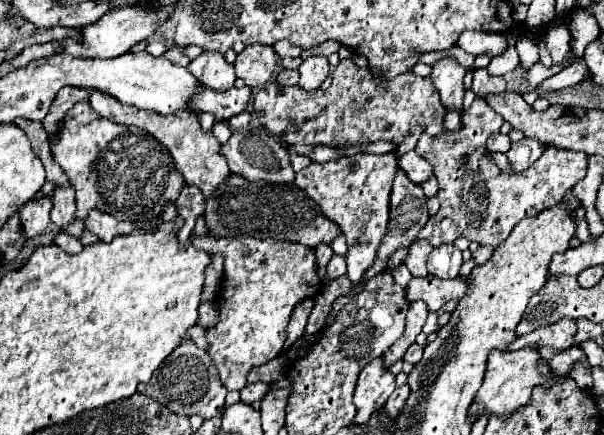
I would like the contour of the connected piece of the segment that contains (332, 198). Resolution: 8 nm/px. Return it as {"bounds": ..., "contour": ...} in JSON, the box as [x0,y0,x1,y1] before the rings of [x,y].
{"bounds":[296,154,398,282],"contour":[[[354,154],[344,156],[338,162],[318,164],[312,162],[300,172],[296,172],[296,186],[300,186],[316,204],[322,208],[324,216],[336,222],[348,240],[346,254],[346,276],[358,282],[362,274],[372,266],[376,250],[382,242],[384,230],[388,228],[388,192],[396,178],[398,166],[394,154]]]}

